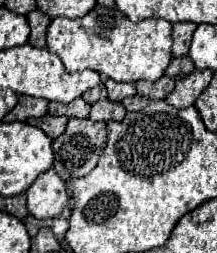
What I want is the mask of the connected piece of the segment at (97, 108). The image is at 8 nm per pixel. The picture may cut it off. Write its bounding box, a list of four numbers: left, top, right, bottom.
[89,100,125,122]

